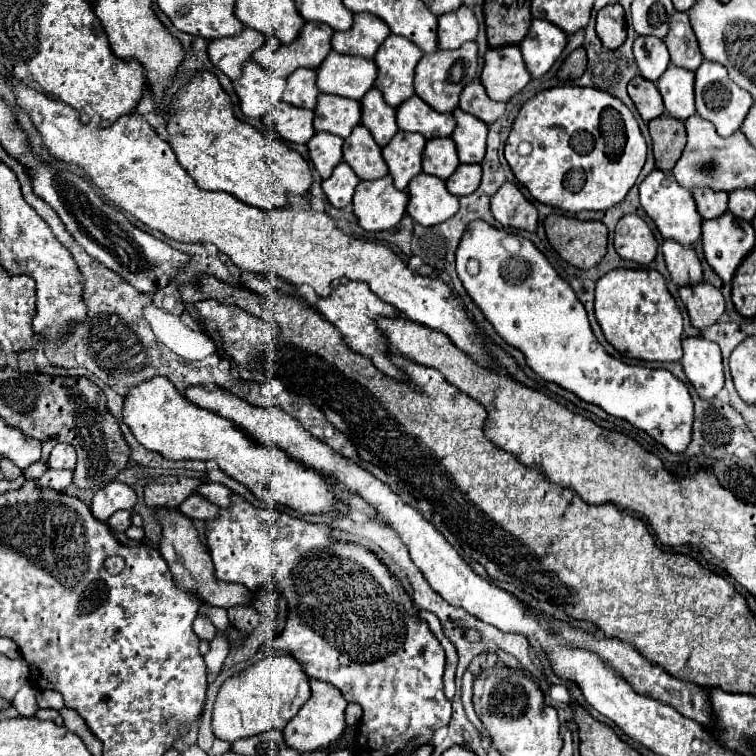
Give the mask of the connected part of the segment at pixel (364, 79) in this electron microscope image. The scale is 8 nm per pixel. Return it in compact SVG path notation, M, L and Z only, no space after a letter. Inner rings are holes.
M330 51L316 69L316 87L322 93L334 93L360 101L368 89L374 87L376 67L372 59L342 55Z

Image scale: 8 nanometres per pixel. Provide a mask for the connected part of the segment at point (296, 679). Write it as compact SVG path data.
M276 655L264 659L240 675L230 677L218 691L214 703L214 737L222 741L236 741L244 737L258 735L268 729L284 729L286 723L300 711L300 707L310 699L310 677L306 675L302 663L292 655Z

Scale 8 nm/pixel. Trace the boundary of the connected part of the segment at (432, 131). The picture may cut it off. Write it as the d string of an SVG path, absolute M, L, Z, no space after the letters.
M412 95L396 109L396 123L402 131L422 133L426 139L450 137L454 131L454 117L434 111L418 95Z

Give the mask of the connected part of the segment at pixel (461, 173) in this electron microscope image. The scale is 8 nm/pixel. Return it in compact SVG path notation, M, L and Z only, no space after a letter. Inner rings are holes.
M478 163L458 165L458 169L446 181L446 187L452 195L462 197L462 195L474 193L480 185L480 179L482 179L482 167Z

